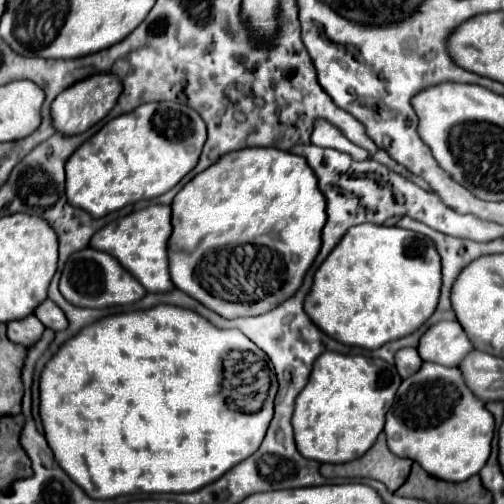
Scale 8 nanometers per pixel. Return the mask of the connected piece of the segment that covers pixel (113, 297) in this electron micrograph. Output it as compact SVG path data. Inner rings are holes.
M84 248L80 252L74 252L66 260L66 266L60 278L60 292L70 304L82 306L82 308L126 306L146 296L144 286L140 286L140 282L132 278L132 274L128 274L112 256L94 248Z

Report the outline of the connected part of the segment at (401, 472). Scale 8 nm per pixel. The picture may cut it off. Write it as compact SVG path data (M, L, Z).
M380 434L374 446L358 460L348 464L322 464L322 476L366 476L380 480L390 492L396 492L410 474L412 460L398 458L386 446L386 434Z

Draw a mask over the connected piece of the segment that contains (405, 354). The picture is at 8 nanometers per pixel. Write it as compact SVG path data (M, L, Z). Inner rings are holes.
M402 348L396 352L396 368L402 378L416 374L416 370L420 370L420 366L422 366L422 358L418 356L416 348Z

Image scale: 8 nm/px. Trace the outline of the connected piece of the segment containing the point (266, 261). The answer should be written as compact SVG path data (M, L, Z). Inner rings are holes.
M276 148L224 154L208 170L196 174L172 202L174 230L168 240L172 282L224 318L260 316L302 286L304 274L320 252L324 222L326 200L302 156ZM244 244L266 246L274 252L240 248Z

